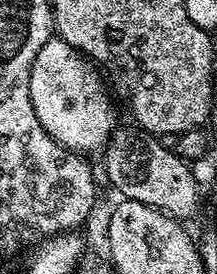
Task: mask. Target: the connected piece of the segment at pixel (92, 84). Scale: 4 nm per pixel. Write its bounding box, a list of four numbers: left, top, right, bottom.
[30,36,118,156]

